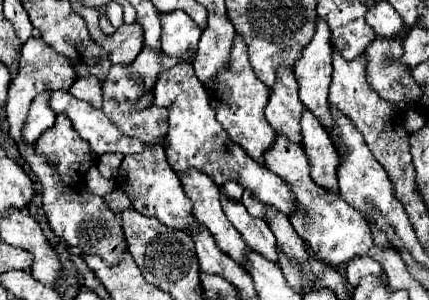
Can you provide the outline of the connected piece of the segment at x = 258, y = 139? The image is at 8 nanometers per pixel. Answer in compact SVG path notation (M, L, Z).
M237 34L233 40L233 50L227 70L219 74L215 88L207 88L207 94L211 106L217 112L217 120L227 130L231 140L235 140L241 148L245 148L245 152L249 152L253 160L263 164L259 160L259 156L263 156L263 148L269 148L271 140L275 140L275 130L269 126L269 122L263 116L263 108L269 100L269 88L261 84L261 80L255 76L247 58L247 44L241 34Z

